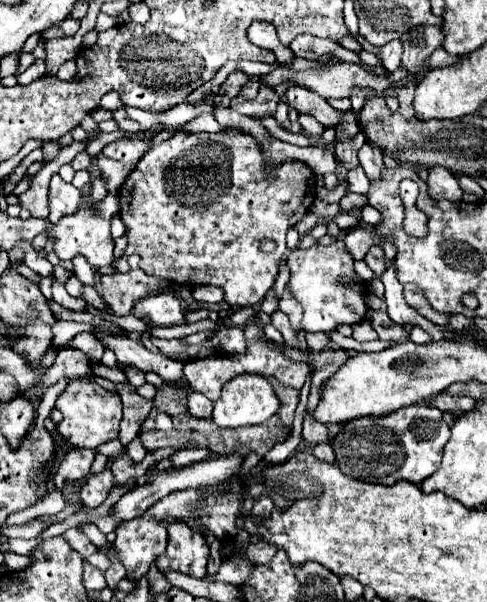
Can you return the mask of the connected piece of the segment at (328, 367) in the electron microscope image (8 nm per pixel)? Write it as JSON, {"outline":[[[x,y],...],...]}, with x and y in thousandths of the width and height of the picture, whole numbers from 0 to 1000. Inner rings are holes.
{"outline":[[[663,580],[655,586],[643,590],[643,603],[647,603],[647,623],[639,633],[639,653],[634,653],[634,673],[651,676],[655,669],[655,643],[663,633],[671,633],[680,623],[688,623],[688,616],[713,600],[717,583],[708,580]]]}

